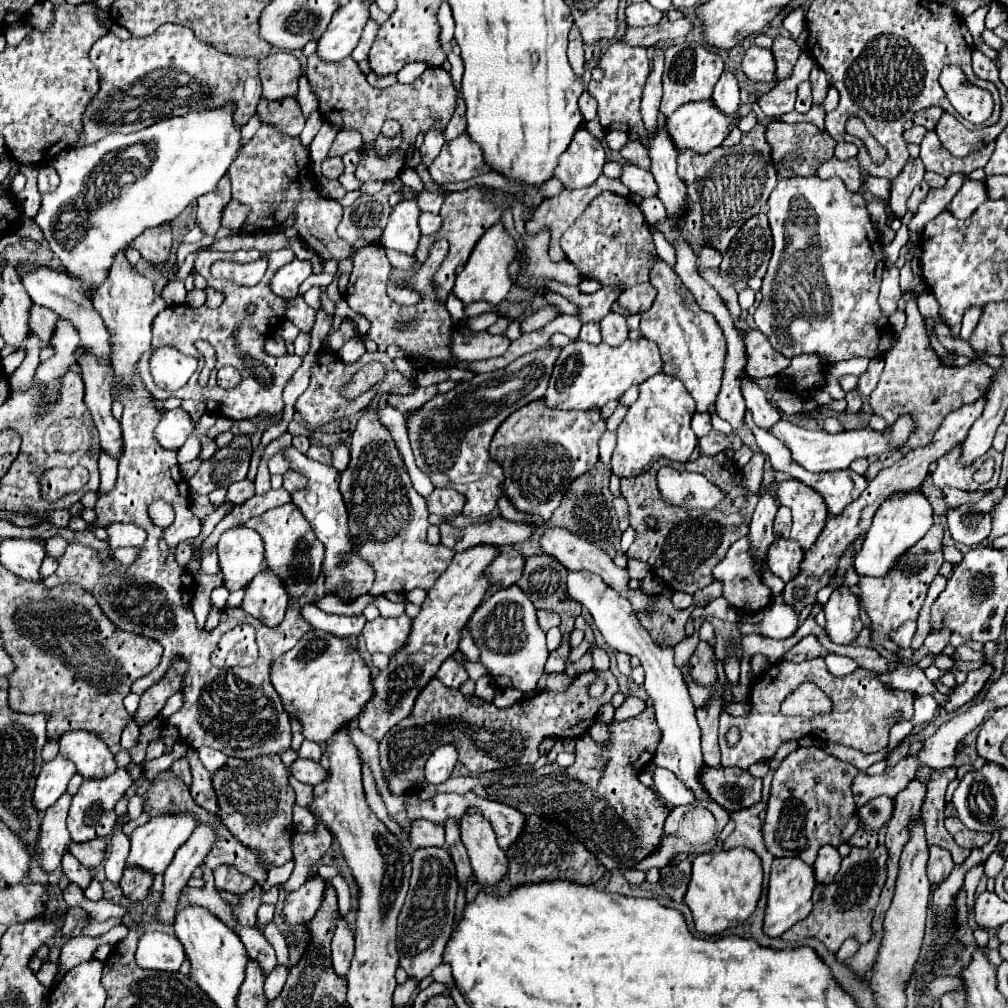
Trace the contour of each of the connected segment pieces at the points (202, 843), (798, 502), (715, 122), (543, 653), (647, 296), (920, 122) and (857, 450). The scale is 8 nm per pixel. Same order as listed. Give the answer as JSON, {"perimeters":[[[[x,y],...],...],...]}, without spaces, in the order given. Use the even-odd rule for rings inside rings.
{"perimeters":[[[[199,824],[189,836],[187,844],[183,844],[175,852],[173,862],[165,870],[165,886],[163,886],[161,902],[157,910],[157,920],[161,924],[173,924],[181,890],[187,886],[193,870],[209,854],[211,846],[213,846],[213,828],[209,828],[207,824]]],[[[793,478],[777,484],[777,500],[781,506],[789,506],[793,512],[791,538],[797,540],[801,548],[809,548],[825,526],[825,502],[821,496],[817,496],[817,492],[805,488],[805,484]]],[[[713,102],[683,104],[665,120],[665,130],[677,150],[693,150],[707,154],[717,148],[723,138],[737,126],[737,114],[721,116]]],[[[517,586],[491,594],[475,610],[467,628],[481,650],[481,664],[489,668],[489,676],[497,686],[515,686],[521,692],[531,692],[537,688],[549,652],[545,646],[545,632],[537,624],[535,608]],[[497,614],[499,622],[495,620]]],[[[647,282],[647,284],[637,284],[637,286],[629,286],[625,288],[625,292],[621,292],[621,300],[617,300],[623,308],[631,310],[633,314],[637,312],[645,312],[651,308],[653,300],[657,296],[657,290]]],[[[925,108],[925,110],[915,113],[915,116],[912,116],[912,118],[904,124],[904,128],[905,130],[909,130],[913,128],[913,126],[923,126],[925,130],[935,130],[941,114],[943,114],[941,108]]],[[[901,416],[891,430],[875,432],[875,430],[847,430],[841,434],[827,434],[825,430],[817,428],[803,428],[789,420],[781,420],[773,426],[771,434],[775,434],[791,452],[793,462],[803,466],[809,472],[837,472],[847,470],[849,464],[855,458],[867,458],[871,454],[885,454],[885,452],[897,452],[897,448],[911,436],[913,432],[913,420],[911,416]]]]}

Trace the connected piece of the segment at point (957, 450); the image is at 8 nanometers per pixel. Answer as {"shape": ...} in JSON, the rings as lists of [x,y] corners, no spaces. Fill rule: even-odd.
{"shape":[[[957,444],[951,452],[947,452],[945,456],[941,456],[941,458],[937,460],[937,468],[935,468],[935,472],[931,474],[935,486],[937,486],[937,488],[953,486],[953,488],[967,490],[967,492],[995,488],[995,486],[997,486],[997,480],[999,480],[999,472],[1001,472],[1003,454],[991,448],[991,450],[985,454],[985,458],[989,458],[989,456],[995,460],[995,474],[993,474],[993,478],[991,478],[989,482],[977,484],[977,482],[973,480],[973,472],[981,466],[981,458],[975,460],[973,464],[969,464],[969,466],[963,466],[963,464],[959,462],[959,458],[961,458],[961,444]]]}

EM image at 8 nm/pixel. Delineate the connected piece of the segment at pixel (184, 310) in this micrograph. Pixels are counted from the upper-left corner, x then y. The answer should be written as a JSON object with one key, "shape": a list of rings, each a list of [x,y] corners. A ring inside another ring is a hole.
{"shape":[[[281,248],[277,252],[269,252],[269,268],[263,276],[263,280],[255,286],[239,286],[233,284],[231,280],[217,280],[211,276],[211,264],[215,260],[229,260],[229,262],[239,262],[239,264],[247,264],[261,258],[259,250],[239,250],[239,252],[217,252],[217,250],[204,250],[198,254],[195,259],[194,269],[201,276],[207,276],[209,286],[221,290],[225,294],[225,302],[211,310],[207,306],[201,308],[191,308],[191,306],[169,306],[165,308],[157,320],[153,322],[153,344],[151,350],[139,360],[139,374],[145,382],[145,386],[149,388],[149,392],[157,398],[157,400],[167,400],[169,396],[177,396],[177,398],[191,398],[191,400],[201,400],[207,410],[217,412],[221,416],[227,416],[231,420],[243,420],[243,418],[253,418],[259,412],[279,412],[283,408],[283,378],[281,378],[281,370],[277,370],[275,374],[271,374],[267,378],[267,354],[263,350],[263,342],[267,338],[267,334],[271,334],[273,326],[281,322],[281,312],[285,312],[285,300],[279,296],[273,296],[269,292],[269,276],[273,276],[273,272],[277,272],[281,266],[285,266],[287,262],[291,262],[295,258],[293,250]],[[255,304],[255,312],[253,316],[247,314],[247,306]],[[189,340],[207,340],[211,346],[215,346],[217,350],[217,364],[215,370],[211,372],[209,384],[197,386],[197,382],[189,380],[187,386],[179,388],[179,392],[155,392],[153,386],[153,378],[149,376],[149,358],[151,352],[157,350],[159,346],[175,346],[179,352],[189,354]],[[231,365],[239,368],[239,372],[243,374],[243,382],[233,388],[233,390],[223,390],[217,386],[217,370],[222,366]]]}

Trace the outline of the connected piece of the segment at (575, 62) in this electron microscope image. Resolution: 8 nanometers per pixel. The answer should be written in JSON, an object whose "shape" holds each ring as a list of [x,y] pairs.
{"shape":[[[575,24],[569,32],[569,62],[571,62],[571,68],[581,76],[583,74],[583,40]]]}

